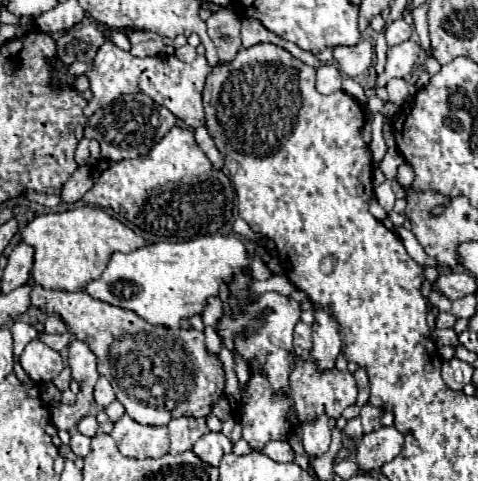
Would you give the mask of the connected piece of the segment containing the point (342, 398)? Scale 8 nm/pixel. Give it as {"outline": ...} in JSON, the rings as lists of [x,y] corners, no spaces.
{"outline":[[[296,357],[288,377],[288,397],[292,399],[292,413],[298,423],[314,423],[320,415],[338,419],[348,405],[356,403],[358,389],[350,371],[338,371],[336,367],[320,371],[310,357]]]}

